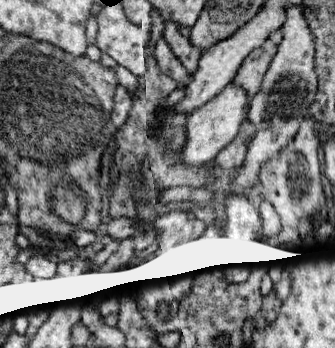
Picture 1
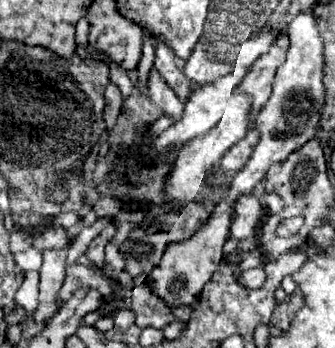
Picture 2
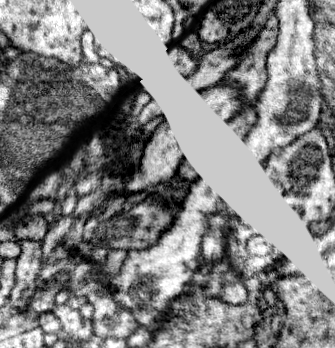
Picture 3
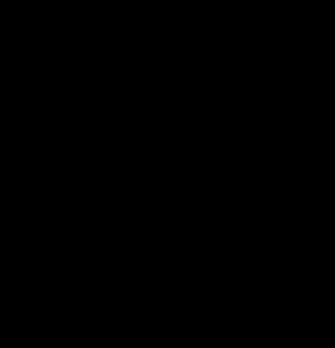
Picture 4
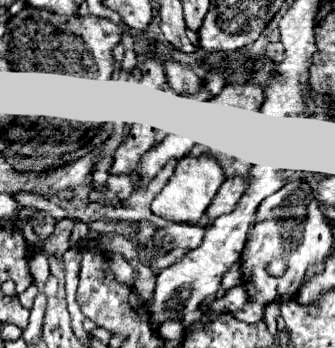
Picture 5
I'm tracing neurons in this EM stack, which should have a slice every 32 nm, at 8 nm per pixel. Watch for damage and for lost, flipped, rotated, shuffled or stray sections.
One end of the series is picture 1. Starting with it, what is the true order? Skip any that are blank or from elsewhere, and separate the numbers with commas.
1, 2, 3, 5

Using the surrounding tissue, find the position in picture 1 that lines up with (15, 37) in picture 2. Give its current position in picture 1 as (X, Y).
(22, 28)

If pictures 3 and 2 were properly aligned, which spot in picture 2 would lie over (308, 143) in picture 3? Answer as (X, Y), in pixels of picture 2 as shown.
(304, 155)

